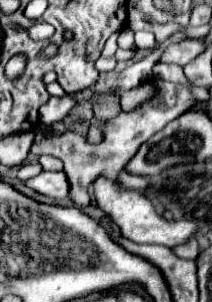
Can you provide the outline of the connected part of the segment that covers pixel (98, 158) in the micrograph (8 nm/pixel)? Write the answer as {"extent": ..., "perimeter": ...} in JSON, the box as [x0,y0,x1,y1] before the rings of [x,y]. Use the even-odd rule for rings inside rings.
{"extent":[31,82,195,206],"perimeter":[[[159,82],[157,84],[157,98],[153,98],[153,102],[147,102],[145,106],[139,106],[133,114],[125,114],[121,112],[113,122],[105,124],[105,140],[101,144],[89,144],[87,138],[81,132],[65,132],[65,134],[47,134],[43,128],[35,130],[35,140],[31,146],[31,154],[41,156],[41,154],[51,154],[57,156],[59,160],[63,160],[65,164],[65,174],[71,182],[71,198],[81,204],[87,206],[89,204],[89,194],[87,188],[91,186],[91,182],[101,176],[107,174],[111,178],[119,176],[121,170],[125,170],[125,166],[129,164],[129,160],[137,154],[139,146],[143,142],[147,142],[153,134],[157,134],[159,130],[163,130],[171,120],[179,118],[189,106],[193,106],[195,98],[191,96],[189,88],[179,86],[179,84],[171,84],[171,82]]]}

